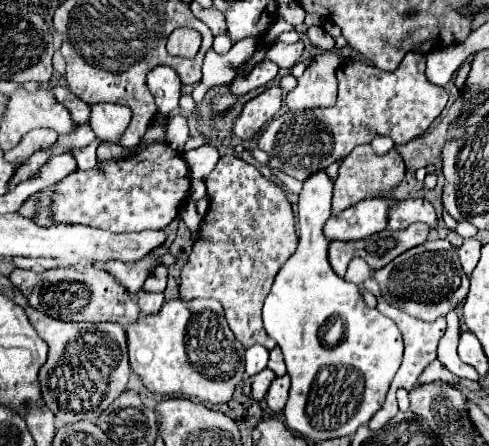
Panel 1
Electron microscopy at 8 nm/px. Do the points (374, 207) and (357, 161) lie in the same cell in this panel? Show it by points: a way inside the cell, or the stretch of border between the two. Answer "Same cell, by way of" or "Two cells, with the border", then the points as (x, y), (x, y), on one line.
Two cells, with the border (331, 215), (336, 215), (337, 213), (343, 212), (346, 208), (352, 207), (354, 204), (360, 203), (362, 200), (365, 200), (366, 198), (374, 197)

